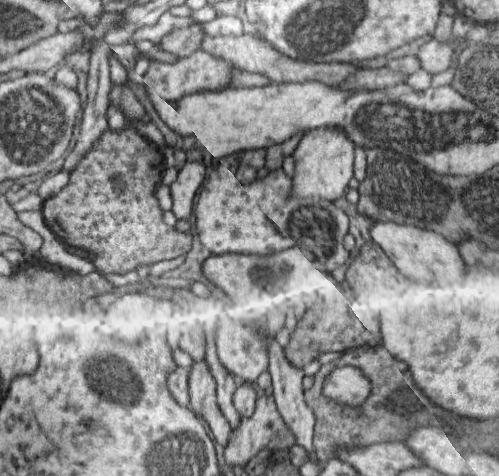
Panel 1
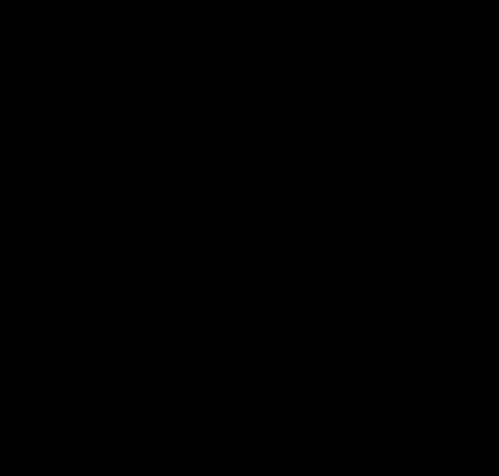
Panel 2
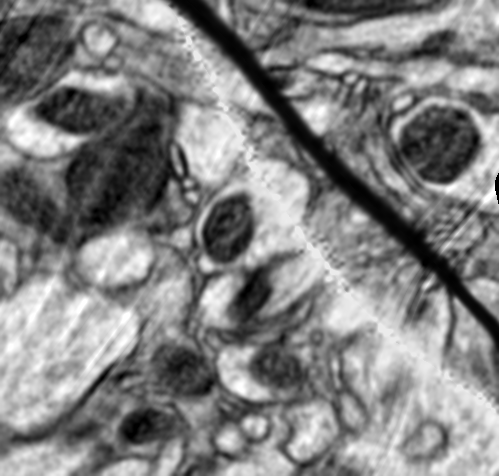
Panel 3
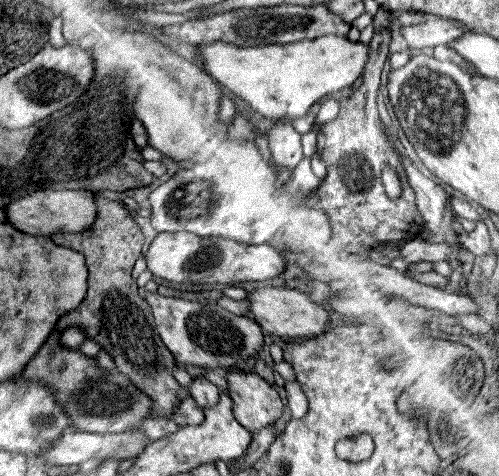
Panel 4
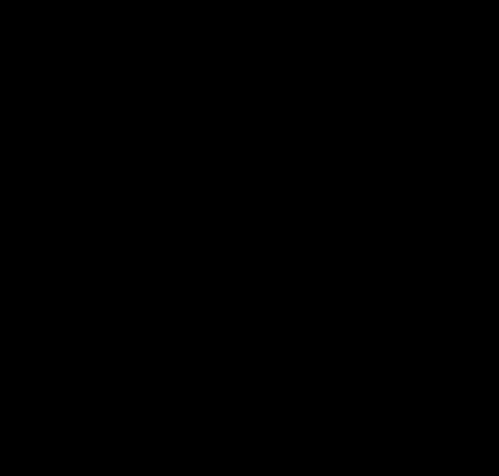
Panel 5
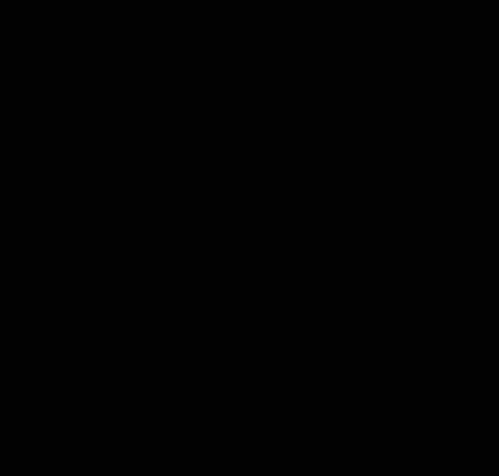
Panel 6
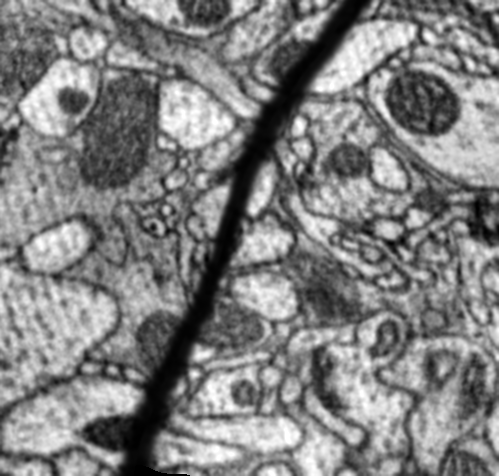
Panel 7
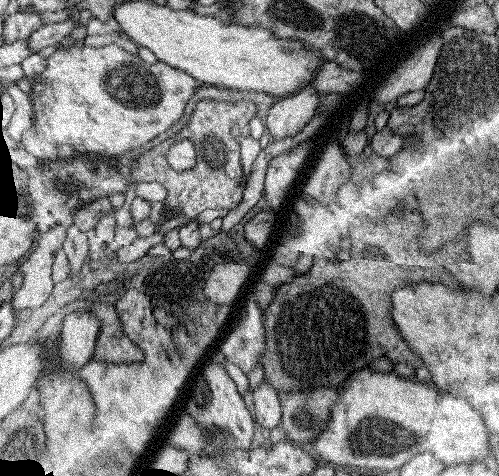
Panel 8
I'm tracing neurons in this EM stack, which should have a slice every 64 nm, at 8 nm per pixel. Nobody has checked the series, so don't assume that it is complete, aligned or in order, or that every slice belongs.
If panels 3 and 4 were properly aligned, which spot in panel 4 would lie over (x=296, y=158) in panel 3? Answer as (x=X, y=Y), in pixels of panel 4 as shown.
(x=267, y=152)

